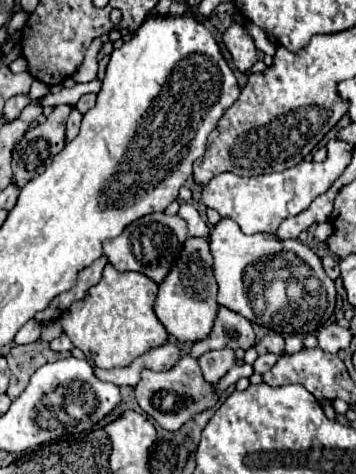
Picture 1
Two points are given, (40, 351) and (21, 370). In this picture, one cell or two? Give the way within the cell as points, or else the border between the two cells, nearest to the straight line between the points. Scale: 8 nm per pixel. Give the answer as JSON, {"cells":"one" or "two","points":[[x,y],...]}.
{"cells":"one","points":[[26,357]]}

